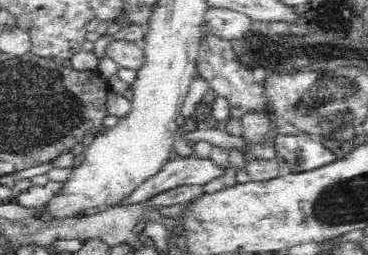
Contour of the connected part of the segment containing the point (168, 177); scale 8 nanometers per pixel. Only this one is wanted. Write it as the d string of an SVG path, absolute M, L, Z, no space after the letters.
M195 154L170 160L163 168L139 183L127 196L113 205L131 206L145 203L173 187L181 185L205 185L225 174L225 168L219 168L210 158L200 158Z

